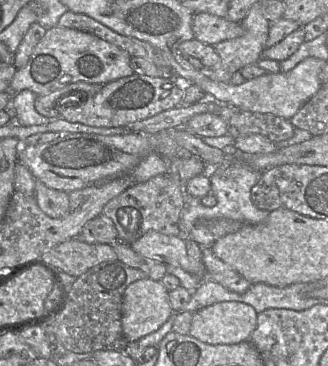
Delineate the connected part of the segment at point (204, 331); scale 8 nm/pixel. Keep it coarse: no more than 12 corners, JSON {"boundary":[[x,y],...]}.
{"boundary":[[245,303],[194,313],[189,335],[212,345],[248,341],[257,317]]}

